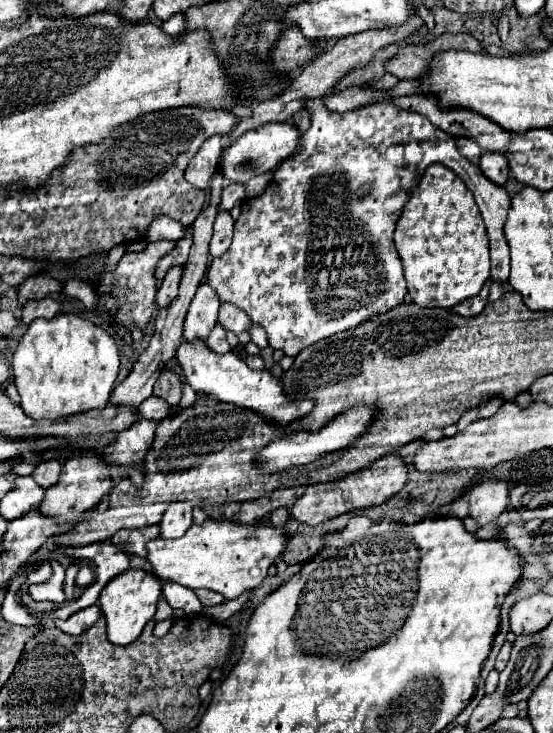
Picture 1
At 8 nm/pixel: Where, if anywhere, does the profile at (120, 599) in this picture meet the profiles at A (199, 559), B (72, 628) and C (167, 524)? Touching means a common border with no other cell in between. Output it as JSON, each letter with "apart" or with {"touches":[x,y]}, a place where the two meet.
{"A":{"touches":[155,578]},"B":{"touches":[99,609]},"C":"apart"}

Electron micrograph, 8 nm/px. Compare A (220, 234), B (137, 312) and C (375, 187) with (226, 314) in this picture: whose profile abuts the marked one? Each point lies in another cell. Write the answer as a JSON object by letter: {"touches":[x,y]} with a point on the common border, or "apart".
{"A":"apart","B":"apart","C":{"touches":[239,308]}}

